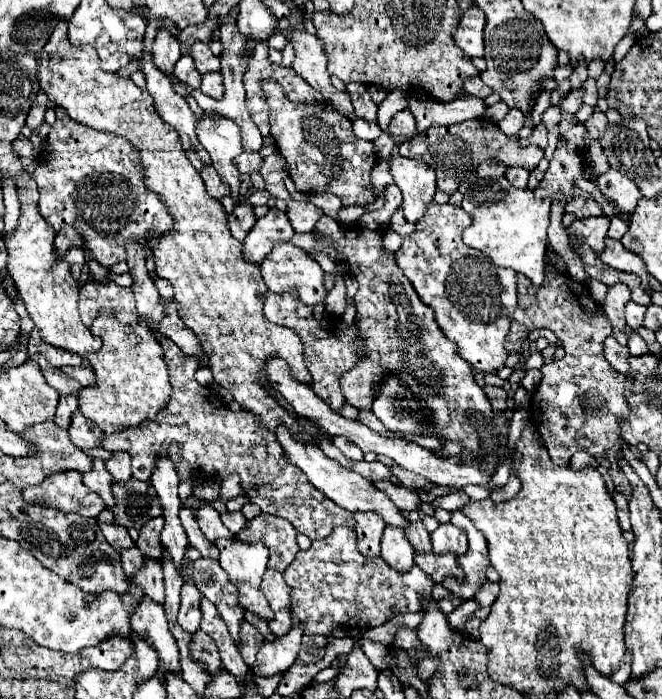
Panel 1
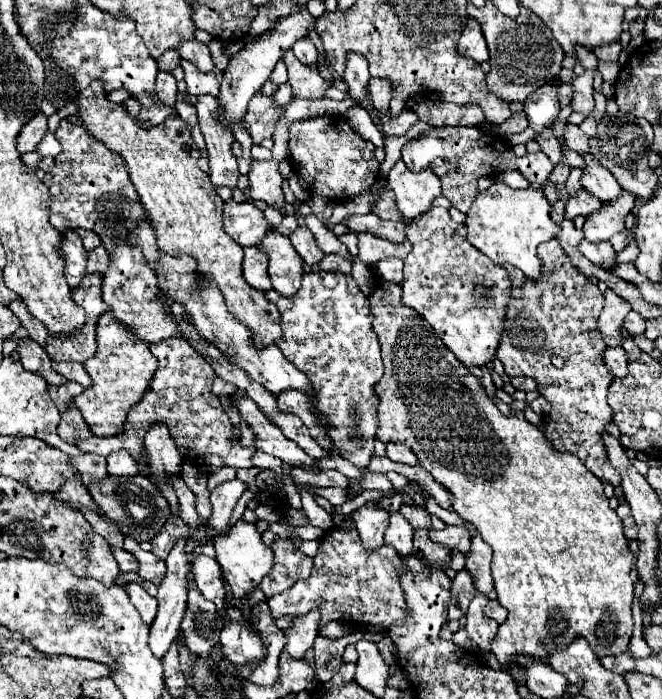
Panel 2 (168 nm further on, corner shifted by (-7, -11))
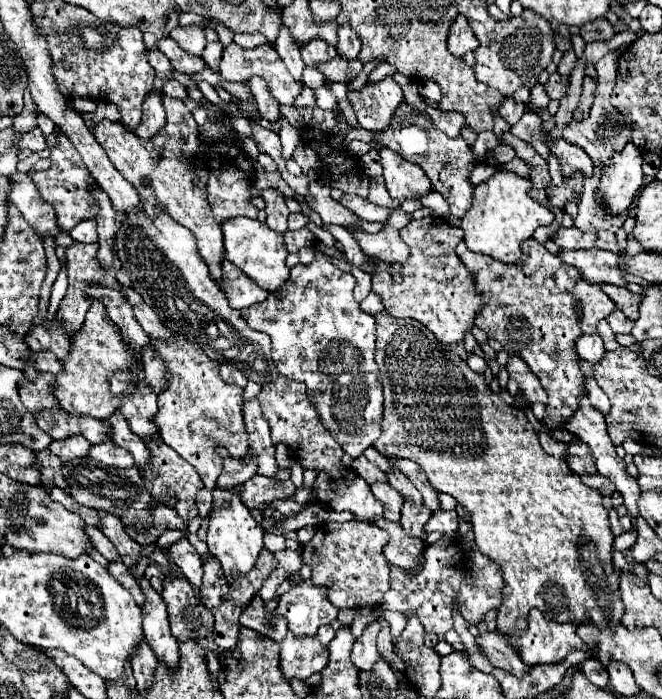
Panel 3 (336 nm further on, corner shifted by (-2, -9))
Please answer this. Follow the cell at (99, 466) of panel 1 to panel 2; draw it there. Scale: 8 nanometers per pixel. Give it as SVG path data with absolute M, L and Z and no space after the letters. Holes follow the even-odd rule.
M84 453L80 457L70 457L70 463L78 469L84 485L98 483L98 481L102 481L108 475L106 473L106 459L100 457L100 455Z

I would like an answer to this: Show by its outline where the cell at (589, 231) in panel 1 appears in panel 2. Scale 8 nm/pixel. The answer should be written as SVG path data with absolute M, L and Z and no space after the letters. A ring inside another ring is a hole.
M622 191L620 199L602 203L600 211L586 217L584 223L584 237L588 241L608 241L614 233L624 231L624 217L634 209L636 195L630 191Z

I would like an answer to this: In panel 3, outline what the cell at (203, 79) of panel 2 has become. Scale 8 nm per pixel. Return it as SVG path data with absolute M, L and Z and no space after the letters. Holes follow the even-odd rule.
M169 37L165 41L159 41L159 51L171 61L173 71L177 71L177 73L195 75L205 69L205 61L201 57L183 53L183 49L179 49L179 45L175 45L175 41L171 41Z

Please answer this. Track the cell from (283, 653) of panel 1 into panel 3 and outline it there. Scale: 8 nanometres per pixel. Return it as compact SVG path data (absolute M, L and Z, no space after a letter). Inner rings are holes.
M303 581L281 597L277 613L287 621L295 637L313 637L321 625L337 619L339 609L327 601L327 589Z

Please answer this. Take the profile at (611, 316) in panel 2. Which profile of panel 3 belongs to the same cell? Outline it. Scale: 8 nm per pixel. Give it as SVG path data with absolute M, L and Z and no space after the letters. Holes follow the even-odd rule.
M579 281L575 285L575 299L581 301L583 315L581 315L581 329L585 335L597 333L597 323L601 319L607 319L617 307L615 303L601 291L599 285L591 285L587 281Z

